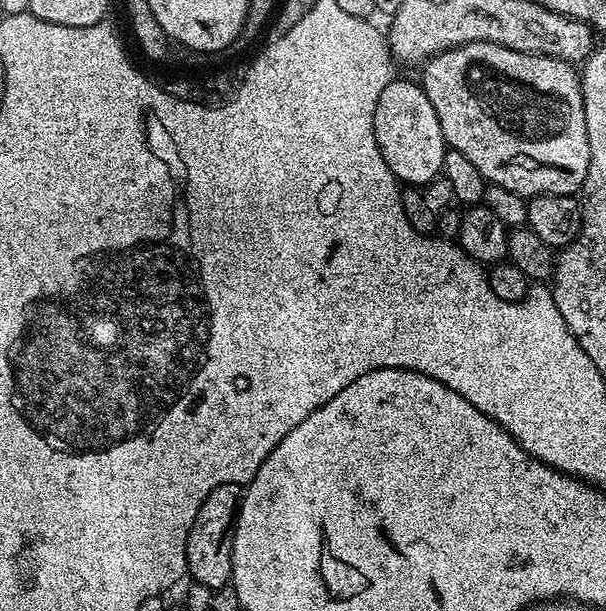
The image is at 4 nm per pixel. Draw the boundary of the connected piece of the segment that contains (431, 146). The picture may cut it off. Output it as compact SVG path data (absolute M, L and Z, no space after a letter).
M395 77L391 83L384 85L380 101L376 101L374 132L376 145L399 184L422 189L425 183L441 176L448 150L446 138L440 129L440 120L436 118L436 109L432 109L432 101L428 101L417 82L409 83L402 77Z

